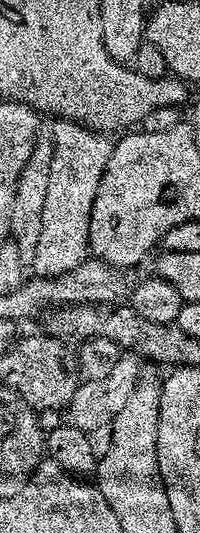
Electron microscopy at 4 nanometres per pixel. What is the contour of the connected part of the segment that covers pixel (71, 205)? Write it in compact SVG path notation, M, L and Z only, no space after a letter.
M59 119L53 124L52 179L44 206L44 234L40 234L40 247L32 265L38 276L68 274L70 270L76 270L76 266L86 263L91 255L92 210L115 146L115 141L107 133L94 132L83 124Z

